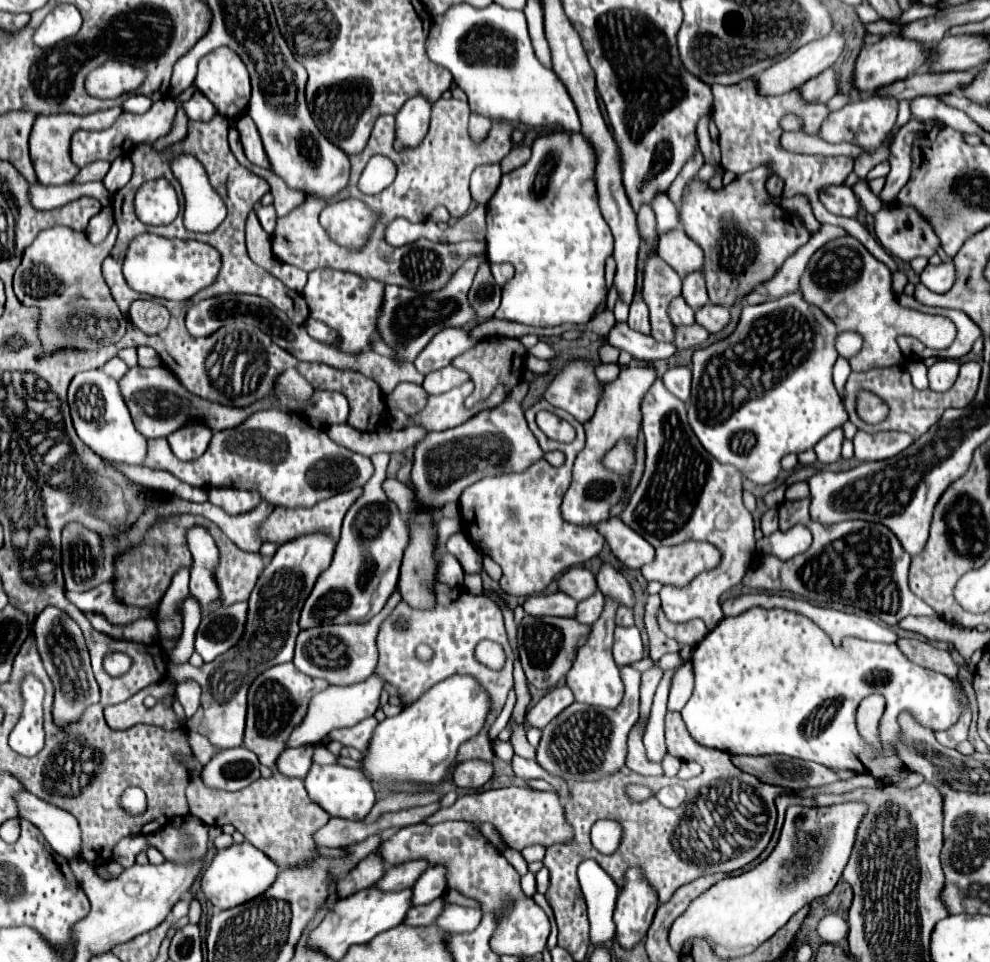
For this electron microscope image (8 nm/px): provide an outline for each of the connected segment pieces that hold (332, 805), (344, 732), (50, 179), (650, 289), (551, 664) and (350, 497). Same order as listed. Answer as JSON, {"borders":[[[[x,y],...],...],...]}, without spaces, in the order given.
{"borders":[[[[314,763],[304,779],[306,791],[314,803],[318,803],[332,817],[342,819],[364,819],[374,807],[376,793],[370,779],[360,769],[350,769],[344,765],[318,765]]],[[[368,717],[368,719],[360,721],[356,727],[332,731],[332,735],[328,735],[328,739],[336,739],[336,741],[344,743],[346,747],[354,747],[354,749],[366,753],[368,747],[370,747],[372,733],[374,733],[376,725],[378,725],[378,721],[374,717]]],[[[112,107],[106,111],[96,111],[86,116],[74,113],[54,113],[54,115],[38,115],[30,133],[30,159],[36,171],[36,179],[44,185],[66,185],[76,177],[76,165],[70,157],[70,141],[72,135],[79,129],[104,130],[112,126],[122,113],[120,107]]],[[[658,255],[648,257],[644,267],[642,297],[650,309],[650,335],[656,341],[674,343],[676,329],[668,317],[668,305],[672,299],[682,295],[682,281],[676,271],[666,265]]],[[[526,615],[518,625],[518,651],[520,651],[522,669],[526,673],[528,683],[544,691],[556,687],[556,683],[562,677],[566,677],[566,673],[572,669],[576,653],[580,645],[586,643],[588,633],[590,627],[578,623],[572,617],[528,617]]],[[[352,489],[348,493],[340,493],[340,495],[334,495],[334,497],[328,497],[320,503],[316,503],[314,507],[308,507],[308,509],[284,509],[284,507],[276,507],[274,513],[262,523],[260,527],[260,537],[264,541],[272,541],[272,543],[288,543],[300,535],[306,535],[306,533],[312,533],[312,531],[328,531],[334,539],[338,539],[340,535],[340,525],[342,525],[342,519],[348,511],[348,507],[360,497],[362,489]]]]}

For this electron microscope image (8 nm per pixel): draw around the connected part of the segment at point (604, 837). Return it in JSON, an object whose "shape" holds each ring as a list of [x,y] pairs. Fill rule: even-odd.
{"shape":[[[598,821],[592,827],[592,843],[600,853],[614,853],[620,843],[620,825],[614,821]]]}

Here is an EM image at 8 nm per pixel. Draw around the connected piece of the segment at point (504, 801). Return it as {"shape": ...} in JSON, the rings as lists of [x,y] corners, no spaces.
{"shape":[[[506,787],[462,795],[452,807],[440,809],[436,815],[432,815],[432,819],[426,819],[426,823],[442,821],[490,821],[496,825],[508,847],[516,851],[522,851],[524,847],[534,843],[550,847],[556,843],[564,843],[572,837],[572,829],[568,827],[568,823],[564,823],[564,809],[558,795],[554,791],[536,791],[530,787]]]}

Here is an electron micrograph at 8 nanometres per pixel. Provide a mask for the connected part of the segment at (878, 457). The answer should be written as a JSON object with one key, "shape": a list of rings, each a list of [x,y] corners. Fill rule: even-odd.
{"shape":[[[858,431],[854,437],[854,457],[858,461],[882,461],[898,455],[906,447],[912,445],[912,437],[908,433],[896,433],[896,431],[884,431],[868,435],[864,431]]]}

